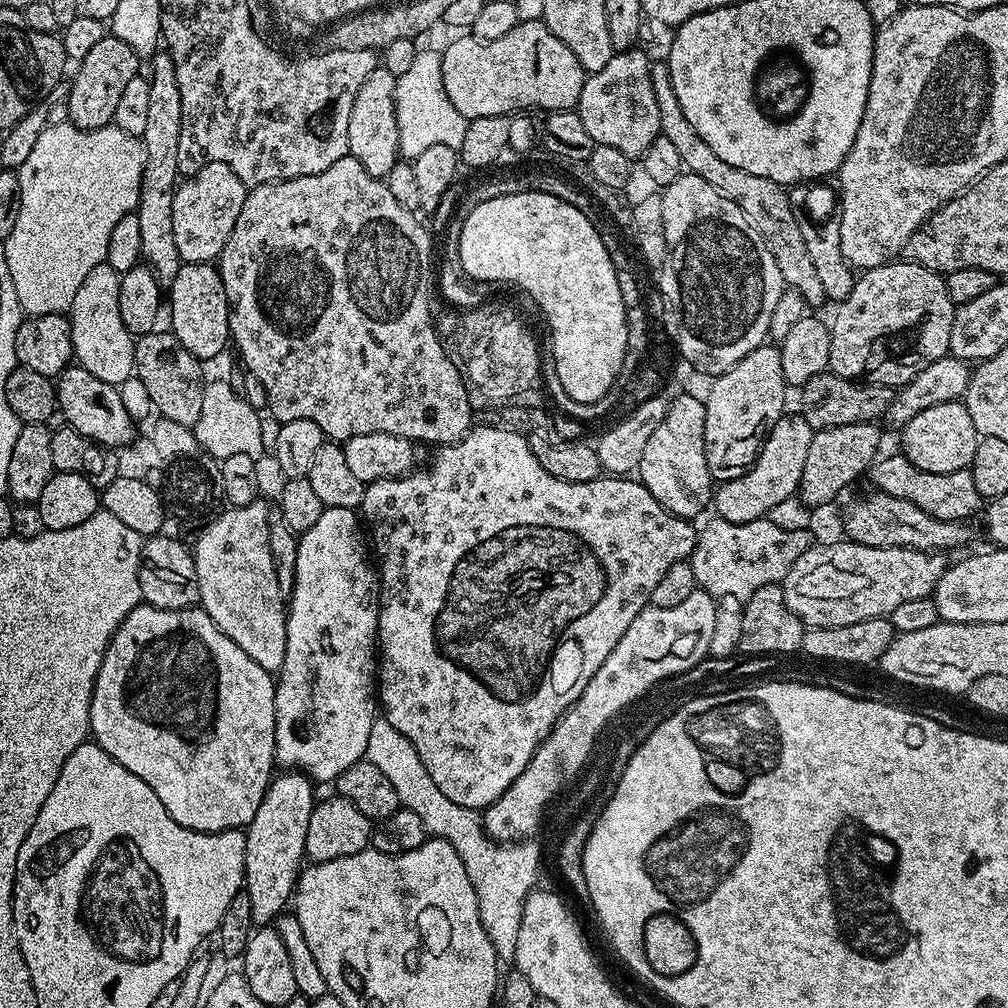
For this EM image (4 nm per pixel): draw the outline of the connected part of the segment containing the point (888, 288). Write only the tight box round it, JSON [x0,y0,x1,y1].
[828,262,957,390]

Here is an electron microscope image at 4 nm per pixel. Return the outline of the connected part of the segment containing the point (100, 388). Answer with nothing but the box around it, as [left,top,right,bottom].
[55,366,137,450]

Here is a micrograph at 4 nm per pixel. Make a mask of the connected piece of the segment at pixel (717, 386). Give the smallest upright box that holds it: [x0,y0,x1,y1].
[704,342,786,481]

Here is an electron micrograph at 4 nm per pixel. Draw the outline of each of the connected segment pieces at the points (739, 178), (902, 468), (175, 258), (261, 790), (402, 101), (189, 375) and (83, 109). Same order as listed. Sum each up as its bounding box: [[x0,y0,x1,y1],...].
[[652,63,825,305],[870,454,982,521],[136,50,182,285],[90,603,276,832],[396,51,469,158],[136,330,206,429],[67,34,141,128]]

